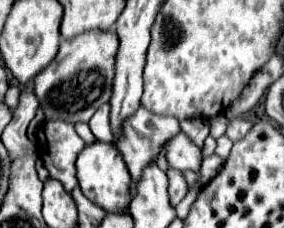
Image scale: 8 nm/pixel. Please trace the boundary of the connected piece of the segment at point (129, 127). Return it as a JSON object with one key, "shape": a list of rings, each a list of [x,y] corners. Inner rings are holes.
{"shape":[[[143,105],[123,121],[121,135],[113,143],[121,151],[133,181],[139,179],[147,163],[155,161],[157,153],[163,149],[163,143],[167,143],[171,135],[177,135],[179,129],[177,119],[151,113]]]}

